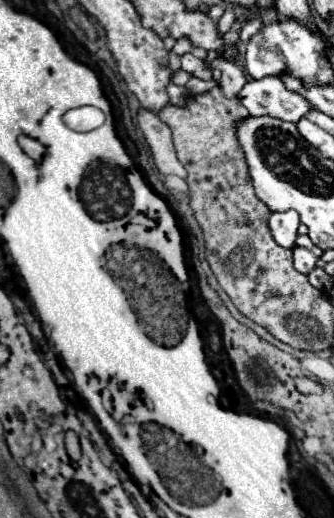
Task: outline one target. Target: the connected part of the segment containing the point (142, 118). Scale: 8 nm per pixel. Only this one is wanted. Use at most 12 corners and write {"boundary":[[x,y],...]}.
{"boundary":[[141,107],[137,125],[163,175],[187,171],[175,157],[171,129]]}

